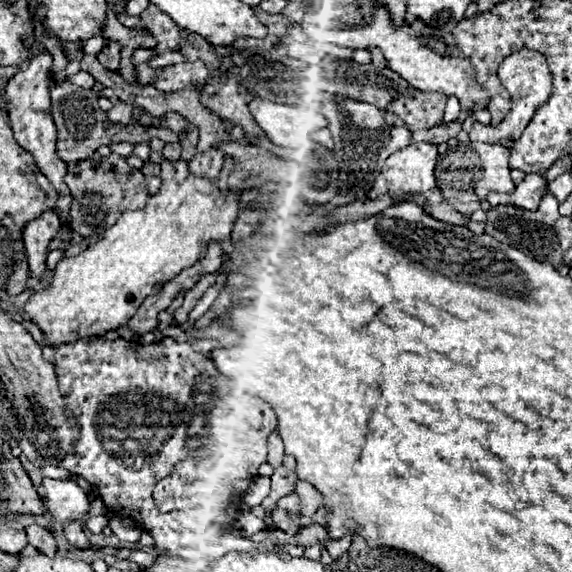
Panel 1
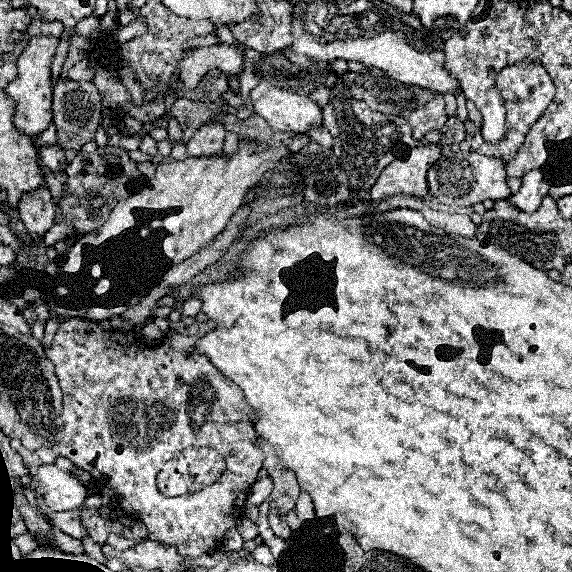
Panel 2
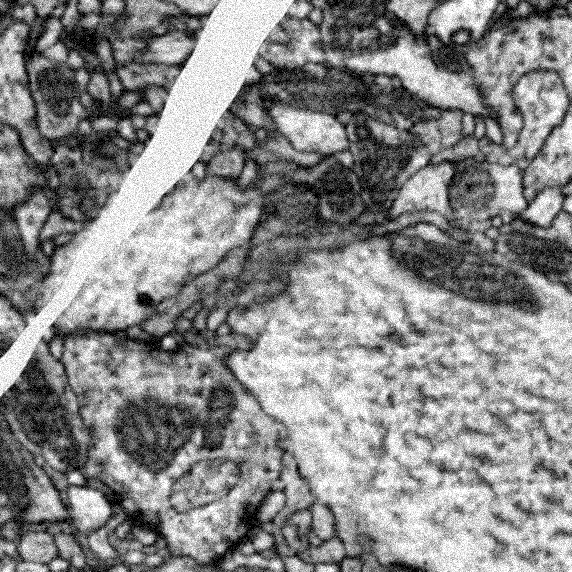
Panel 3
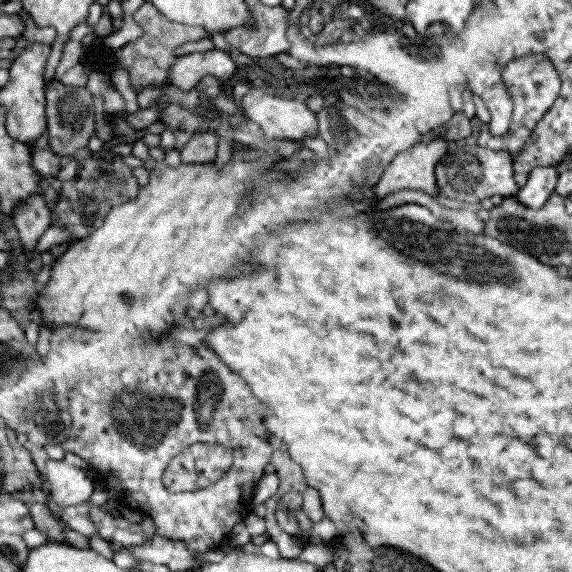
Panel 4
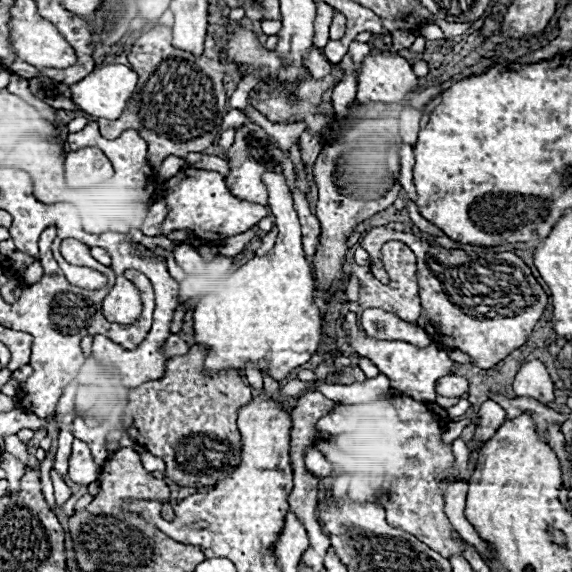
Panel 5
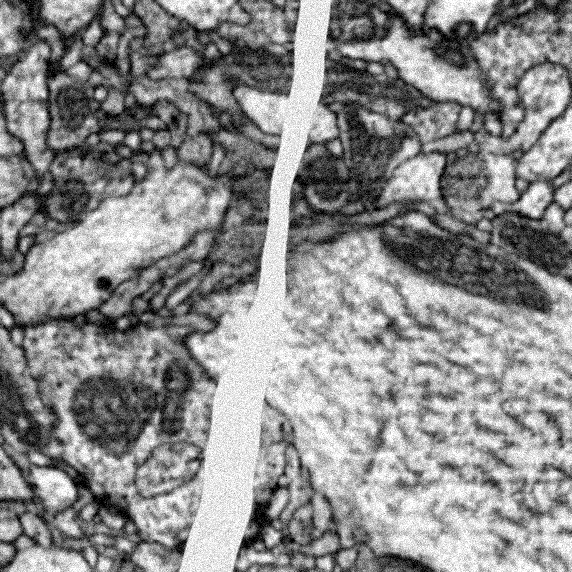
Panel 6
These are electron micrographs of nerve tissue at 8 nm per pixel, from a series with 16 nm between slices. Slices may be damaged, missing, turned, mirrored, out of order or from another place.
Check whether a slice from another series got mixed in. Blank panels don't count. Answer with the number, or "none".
5

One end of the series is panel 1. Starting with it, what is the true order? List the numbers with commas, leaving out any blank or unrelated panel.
1, 6, 3, 4, 2

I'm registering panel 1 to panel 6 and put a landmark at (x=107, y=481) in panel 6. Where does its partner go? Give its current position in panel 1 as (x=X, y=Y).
(x=122, y=493)

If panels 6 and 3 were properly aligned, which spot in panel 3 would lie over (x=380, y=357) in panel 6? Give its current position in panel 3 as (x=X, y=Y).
(x=379, y=364)

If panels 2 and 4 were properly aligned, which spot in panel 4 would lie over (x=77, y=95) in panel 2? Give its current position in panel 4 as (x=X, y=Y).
(x=70, y=100)

